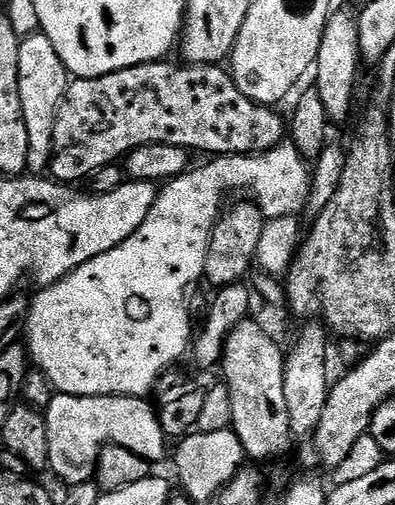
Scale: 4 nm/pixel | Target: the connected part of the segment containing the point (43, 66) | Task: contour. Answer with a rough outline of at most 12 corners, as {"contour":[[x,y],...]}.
{"contour":[[42,33],[20,39],[28,170],[52,161],[70,75]]}

